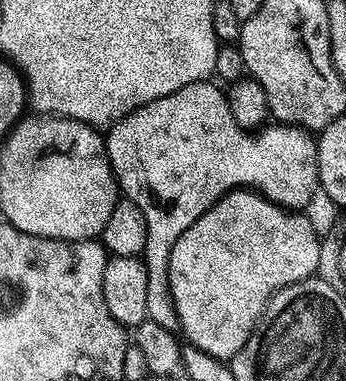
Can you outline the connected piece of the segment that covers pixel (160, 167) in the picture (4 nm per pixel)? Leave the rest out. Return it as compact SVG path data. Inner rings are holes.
M213 82L188 84L183 90L175 90L175 94L139 106L139 110L127 114L127 118L108 129L105 149L118 189L124 199L139 206L147 222L147 246L143 254L149 260L168 259L177 236L234 190L252 190L285 210L305 208L319 196L316 139L304 128L280 122L270 123L254 132L241 128L231 114L225 92L217 89Z

